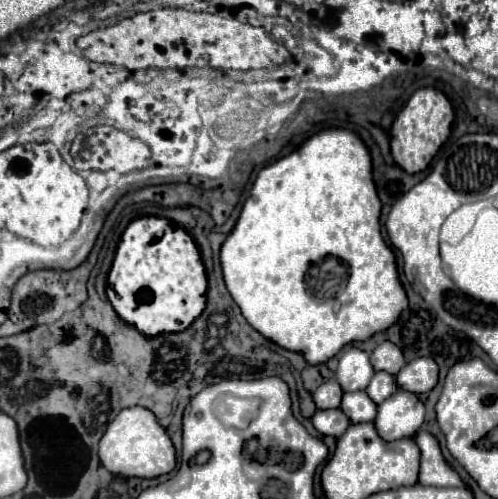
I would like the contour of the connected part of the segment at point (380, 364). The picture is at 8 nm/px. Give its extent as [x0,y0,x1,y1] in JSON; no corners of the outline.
[371,341,405,375]

